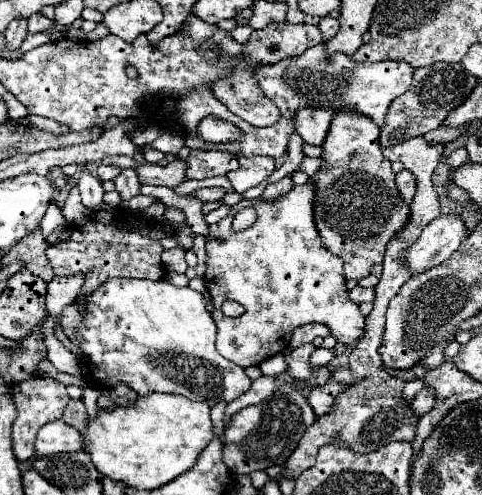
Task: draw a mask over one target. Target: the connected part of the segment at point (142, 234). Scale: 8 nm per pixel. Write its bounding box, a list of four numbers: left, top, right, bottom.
[47,213,165,293]

